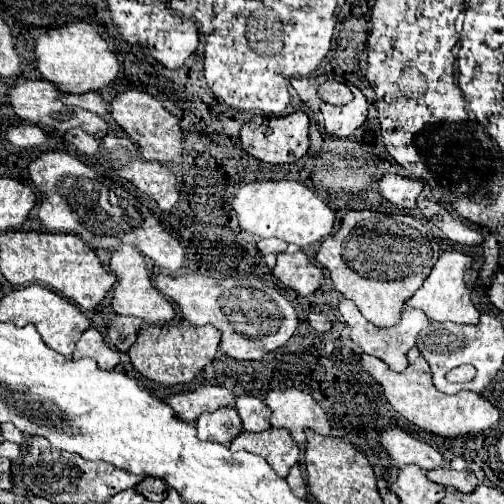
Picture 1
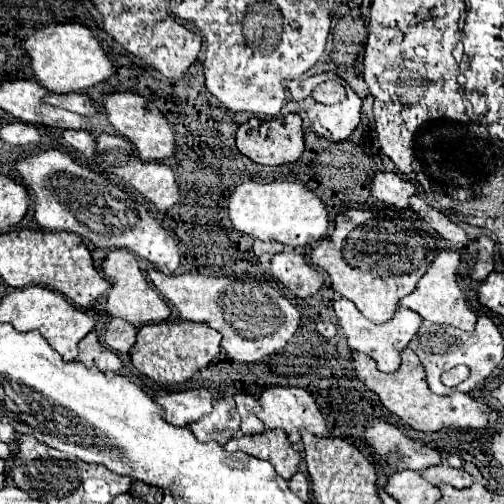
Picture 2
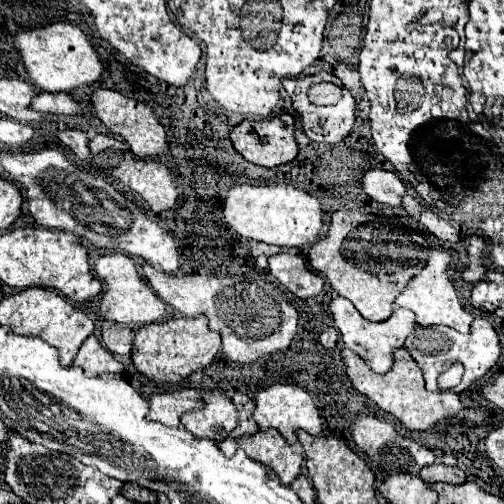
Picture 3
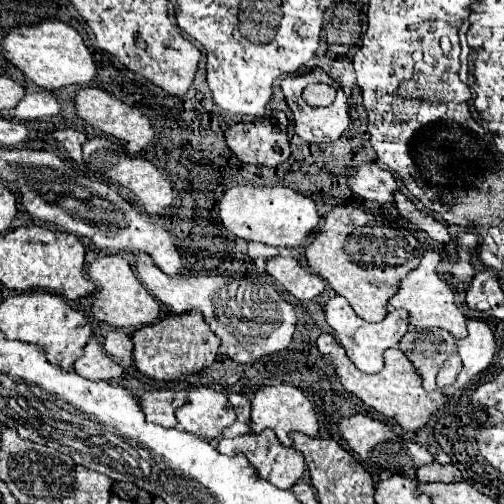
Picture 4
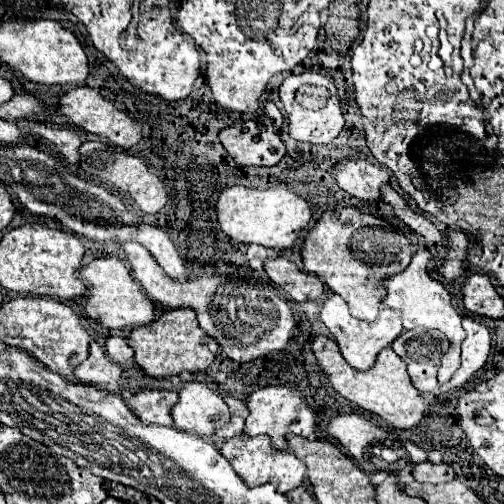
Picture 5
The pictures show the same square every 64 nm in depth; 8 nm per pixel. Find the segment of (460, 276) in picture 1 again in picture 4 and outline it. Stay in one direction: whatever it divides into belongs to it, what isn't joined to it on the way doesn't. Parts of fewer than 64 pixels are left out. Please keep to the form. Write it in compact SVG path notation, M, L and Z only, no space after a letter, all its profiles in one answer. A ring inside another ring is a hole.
M434 250L424 252L420 266L400 282L400 288L398 288L396 296L392 296L390 306L408 310L410 312L410 324L416 326L416 328L444 328L444 330L452 332L454 336L464 338L466 332L468 332L466 330L468 318L456 306L452 288L446 284L442 274L438 274L440 262L442 262L442 256L438 252L434 252Z

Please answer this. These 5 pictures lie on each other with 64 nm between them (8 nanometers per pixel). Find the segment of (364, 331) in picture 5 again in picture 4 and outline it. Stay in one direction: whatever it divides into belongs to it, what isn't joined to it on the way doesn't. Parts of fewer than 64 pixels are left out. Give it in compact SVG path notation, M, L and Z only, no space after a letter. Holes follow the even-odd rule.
M334 296L326 302L326 322L332 326L334 330L334 336L336 340L346 348L346 354L352 358L352 362L356 364L356 368L360 368L362 372L368 372L368 374L376 374L384 368L384 352L388 348L398 348L402 336L408 332L410 328L410 322L408 322L408 312L404 310L396 310L396 308L390 308L388 310L388 316L382 320L382 322L376 322L376 324L370 324L366 320L362 320L354 310L352 306L348 304L346 298L342 296Z

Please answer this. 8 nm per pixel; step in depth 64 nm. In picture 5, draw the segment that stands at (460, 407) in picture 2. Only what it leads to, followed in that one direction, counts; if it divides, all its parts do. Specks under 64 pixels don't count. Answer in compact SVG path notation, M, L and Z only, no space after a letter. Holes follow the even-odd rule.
M316 336L312 342L312 350L318 358L320 368L328 374L332 386L350 402L358 404L360 408L378 414L380 418L388 420L394 428L414 428L420 424L420 420L424 418L426 406L430 406L430 402L436 400L434 394L424 394L420 390L414 388L410 374L406 370L406 362L396 356L396 352L392 348L386 348L384 352L380 352L378 356L378 364L376 368L370 368L368 372L358 372L354 370L342 356L338 344L328 338L328 336Z

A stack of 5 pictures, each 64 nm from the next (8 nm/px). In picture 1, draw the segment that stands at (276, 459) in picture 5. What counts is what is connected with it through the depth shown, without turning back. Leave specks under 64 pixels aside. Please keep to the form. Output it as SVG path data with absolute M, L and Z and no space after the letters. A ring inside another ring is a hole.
M268 428L264 432L240 432L232 440L230 450L248 450L252 454L260 454L282 478L286 478L288 468L298 462L300 452L290 432L284 428Z

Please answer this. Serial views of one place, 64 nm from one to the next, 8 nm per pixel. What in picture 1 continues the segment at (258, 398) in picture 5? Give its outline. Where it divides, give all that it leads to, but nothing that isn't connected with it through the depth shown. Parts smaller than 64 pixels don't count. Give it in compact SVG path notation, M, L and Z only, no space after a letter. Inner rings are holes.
M272 390L266 396L266 406L272 410L270 424L276 428L286 428L298 446L306 444L306 428L330 436L332 426L320 404L302 390Z

